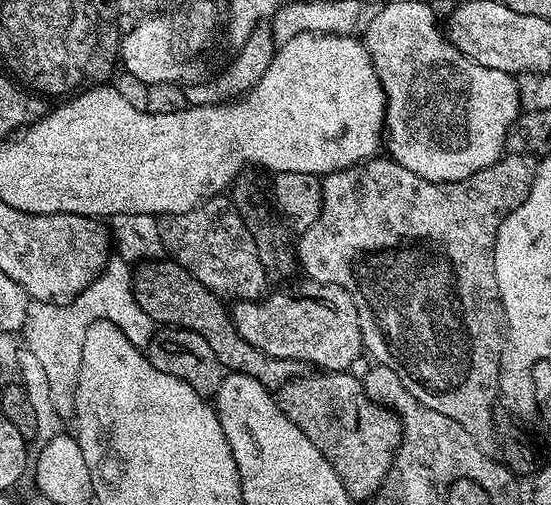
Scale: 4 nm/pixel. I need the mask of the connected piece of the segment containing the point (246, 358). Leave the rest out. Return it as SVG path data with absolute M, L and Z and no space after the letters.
M173 260L143 261L133 271L132 285L136 304L140 304L144 312L148 312L152 321L168 326L183 326L185 330L191 330L204 336L212 352L216 352L216 360L220 360L220 364L227 371L252 376L252 380L260 380L260 384L268 388L277 388L292 378L302 377L303 363L268 356L260 352L260 348L252 348L252 344L248 344L248 340L244 340L244 336L236 332L227 303L219 295L213 294L204 284L200 284L200 280L193 278L179 262Z

